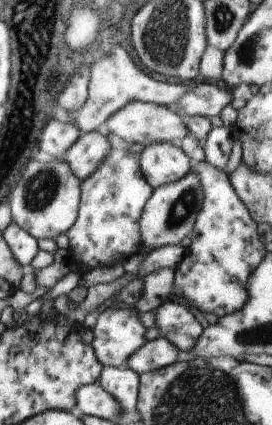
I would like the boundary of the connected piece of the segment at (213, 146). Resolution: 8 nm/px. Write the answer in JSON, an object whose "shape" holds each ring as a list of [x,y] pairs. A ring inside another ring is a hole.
{"shape":[[[222,125],[211,127],[205,140],[202,142],[205,155],[204,161],[211,168],[222,171],[226,167],[233,140],[234,137],[228,127]]]}

